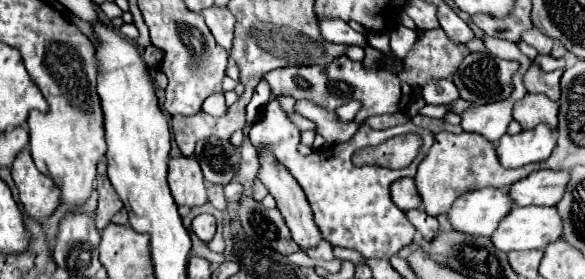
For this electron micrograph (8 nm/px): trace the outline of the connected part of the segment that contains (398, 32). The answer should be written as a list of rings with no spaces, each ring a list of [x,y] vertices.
[[[396,26],[390,30],[390,48],[394,50],[394,56],[398,60],[402,60],[408,54],[414,38],[416,38],[416,32],[408,30],[406,26]]]

